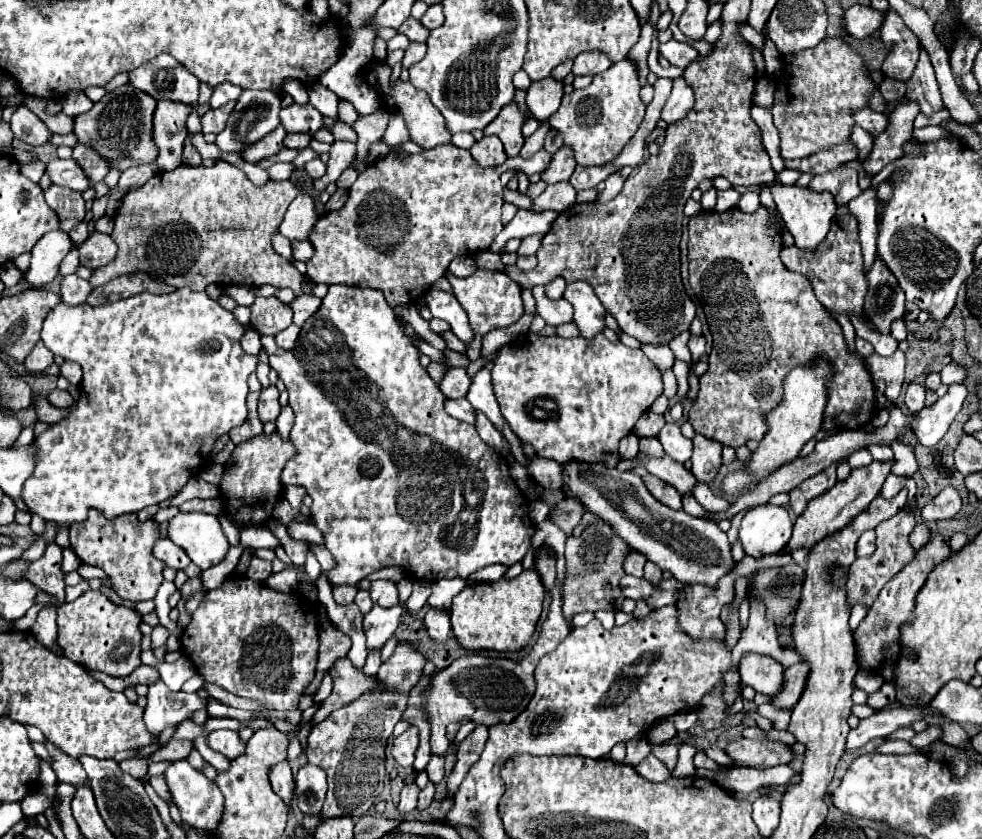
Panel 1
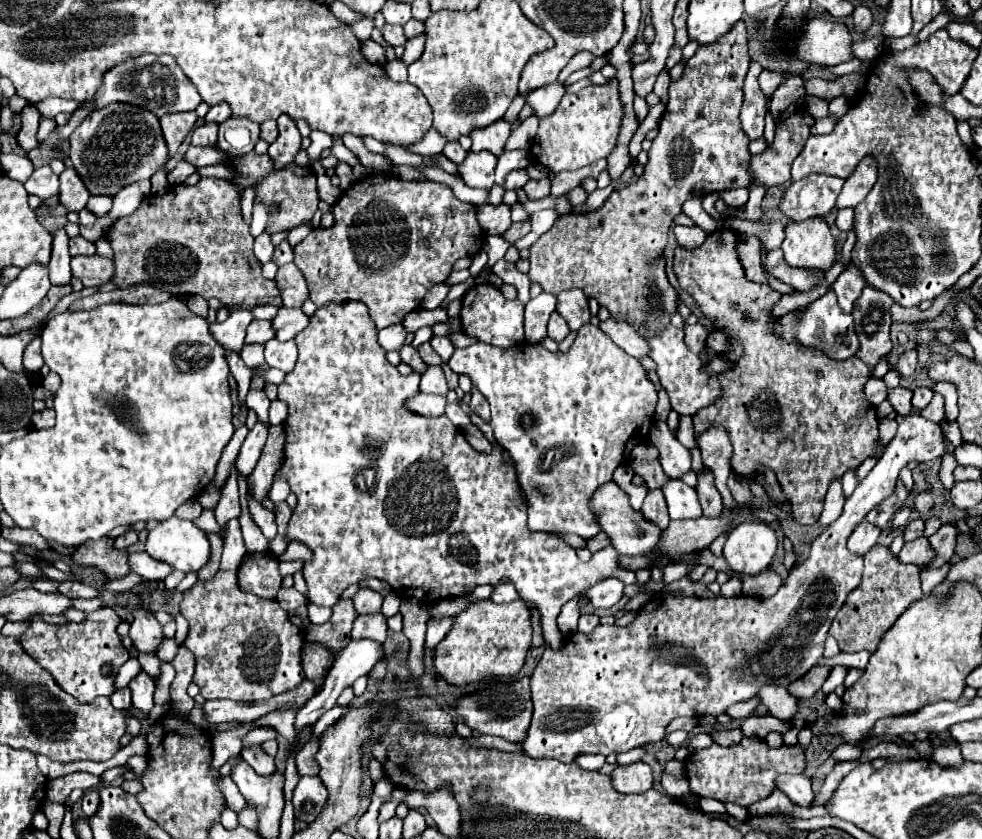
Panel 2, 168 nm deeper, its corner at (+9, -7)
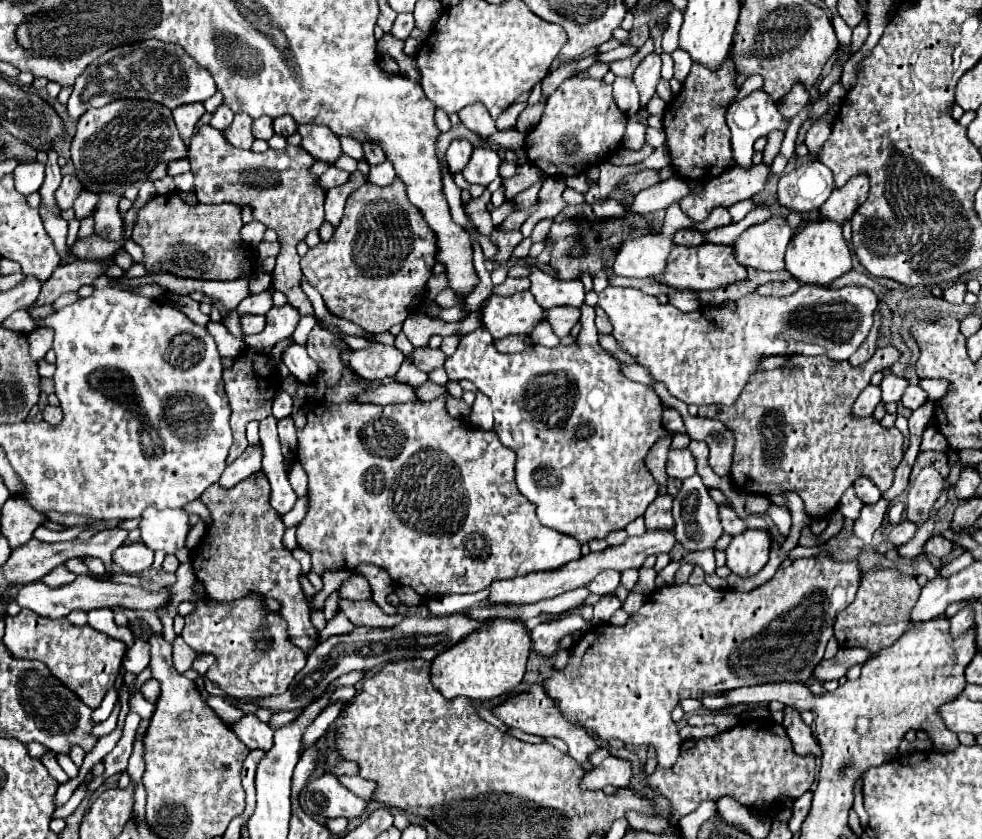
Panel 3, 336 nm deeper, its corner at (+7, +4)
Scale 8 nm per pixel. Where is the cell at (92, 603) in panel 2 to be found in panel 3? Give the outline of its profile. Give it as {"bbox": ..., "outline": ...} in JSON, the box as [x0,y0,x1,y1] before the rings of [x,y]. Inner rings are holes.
{"bbox":[132,610,163,634],"outline":[[[132,610],[140,620],[145,622],[156,634],[163,634],[163,625],[158,614],[149,610]]]}

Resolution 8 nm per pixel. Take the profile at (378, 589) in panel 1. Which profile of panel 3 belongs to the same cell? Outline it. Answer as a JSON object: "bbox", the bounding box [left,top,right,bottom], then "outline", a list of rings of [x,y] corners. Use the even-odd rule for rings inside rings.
{"bbox":[338,576,370,600],"outline":[[[352,576],[340,584],[338,596],[346,598],[346,600],[368,600],[370,598],[370,584],[362,576]]]}

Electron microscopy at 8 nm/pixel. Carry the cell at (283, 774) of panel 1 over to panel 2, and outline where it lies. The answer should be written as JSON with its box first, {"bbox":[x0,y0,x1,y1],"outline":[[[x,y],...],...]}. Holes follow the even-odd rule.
{"bbox":[242,745,276,775],"outline":[[[258,745],[244,747],[244,749],[242,749],[242,757],[244,757],[244,761],[248,761],[248,765],[250,765],[258,775],[272,775],[272,771],[276,771],[274,759],[268,757]]]}

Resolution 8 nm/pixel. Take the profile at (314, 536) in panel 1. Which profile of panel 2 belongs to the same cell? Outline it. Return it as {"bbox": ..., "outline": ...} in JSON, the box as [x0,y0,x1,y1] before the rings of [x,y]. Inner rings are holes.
{"bbox":[276,503,292,543],"outline":[[[276,503],[276,525],[278,525],[278,535],[284,537],[284,541],[288,543],[284,531],[288,529],[288,521],[290,521],[290,515],[292,515],[292,509],[286,505],[286,503]]]}

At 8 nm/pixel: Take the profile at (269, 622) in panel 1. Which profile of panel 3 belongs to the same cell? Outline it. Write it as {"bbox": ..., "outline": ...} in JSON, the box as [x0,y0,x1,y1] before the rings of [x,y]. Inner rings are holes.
{"bbox":[184,594,306,700],"outline":[[[256,594],[234,602],[204,600],[198,602],[196,610],[184,618],[184,642],[196,652],[216,656],[216,664],[206,672],[206,676],[230,698],[254,700],[282,694],[306,664],[306,654],[288,640],[286,622],[280,614],[266,612],[262,602],[262,596]]]}

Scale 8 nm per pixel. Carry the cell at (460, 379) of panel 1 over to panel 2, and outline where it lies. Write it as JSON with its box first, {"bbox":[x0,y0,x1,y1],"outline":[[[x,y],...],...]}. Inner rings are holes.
{"bbox":[420,367,450,395],"outline":[[[428,367],[426,369],[426,373],[420,379],[420,391],[422,393],[434,393],[434,395],[446,395],[450,391],[446,377],[444,377],[440,367]]]}

